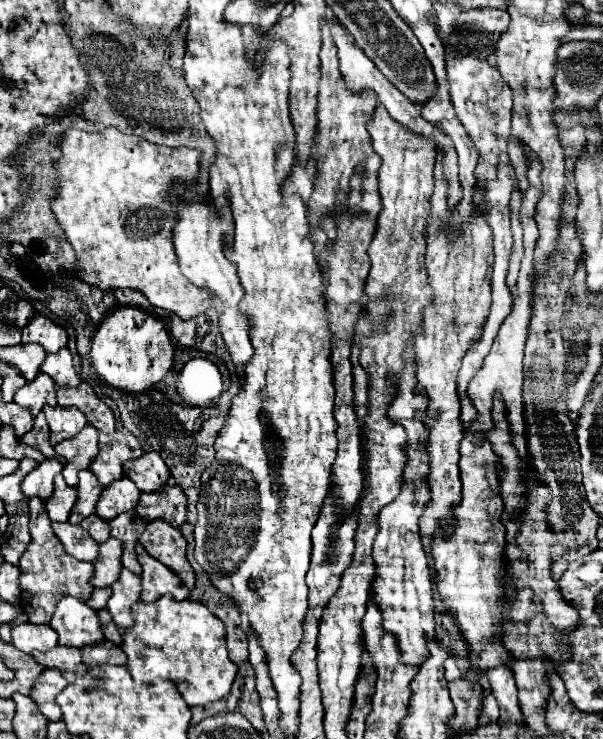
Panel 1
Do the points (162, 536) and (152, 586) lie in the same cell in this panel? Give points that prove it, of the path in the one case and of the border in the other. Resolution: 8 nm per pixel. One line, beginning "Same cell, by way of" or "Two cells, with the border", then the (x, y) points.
Two cells, with the border (138, 543), (143, 544), (145, 550), (155, 560), (159, 560), (161, 564), (172, 570), (190, 591)

